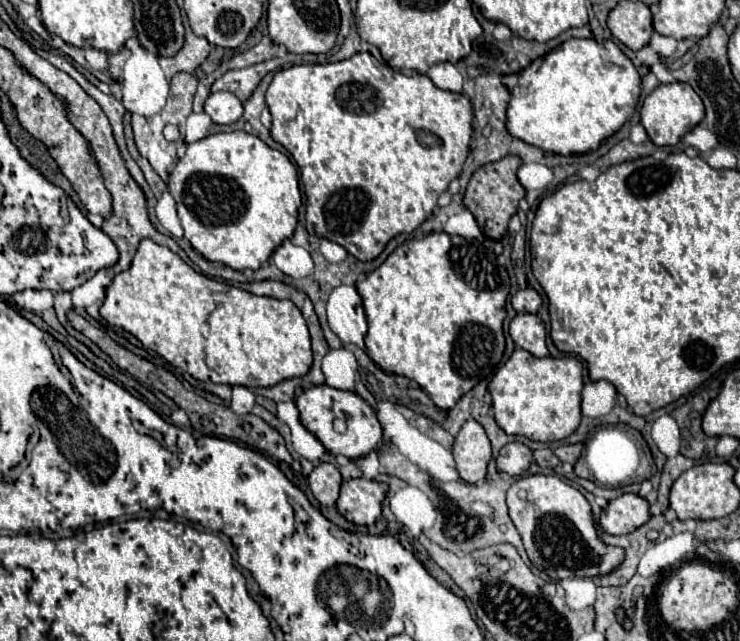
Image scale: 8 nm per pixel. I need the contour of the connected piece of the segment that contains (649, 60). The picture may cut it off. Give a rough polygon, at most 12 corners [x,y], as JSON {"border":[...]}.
{"border":[[617,39],[616,45],[633,61],[635,67],[651,67],[660,63],[660,56],[650,48],[634,52]]}

